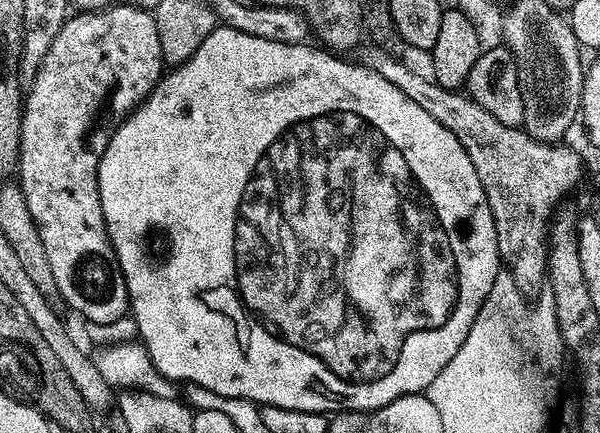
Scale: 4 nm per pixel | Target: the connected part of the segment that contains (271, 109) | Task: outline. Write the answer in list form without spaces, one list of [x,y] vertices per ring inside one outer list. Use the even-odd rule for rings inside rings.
[[[220,24],[190,56],[190,60],[181,62],[179,66],[169,69],[161,77],[148,97],[123,119],[124,122],[112,134],[108,147],[100,154],[100,163],[96,169],[96,180],[100,189],[100,204],[104,227],[108,230],[108,239],[112,241],[112,251],[116,253],[116,262],[124,277],[128,289],[128,304],[130,317],[136,322],[136,332],[139,341],[147,347],[154,368],[162,376],[176,384],[191,384],[201,386],[210,392],[218,392],[218,396],[245,398],[246,401],[278,408],[294,408],[306,412],[367,412],[377,410],[407,394],[419,394],[427,391],[428,385],[454,360],[454,352],[462,348],[486,296],[490,296],[490,288],[494,288],[494,280],[502,272],[498,240],[494,228],[494,216],[490,212],[490,204],[486,200],[486,192],[482,188],[482,180],[478,180],[478,172],[474,172],[474,164],[470,164],[470,156],[462,148],[460,141],[426,108],[418,108],[410,96],[406,96],[394,84],[381,77],[367,67],[354,66],[342,62],[341,57],[335,56],[327,49],[315,50],[312,44],[289,46],[287,42],[271,42],[265,38],[255,38],[246,32],[238,32]]]

